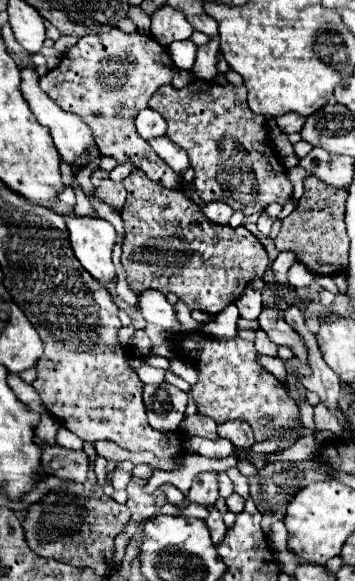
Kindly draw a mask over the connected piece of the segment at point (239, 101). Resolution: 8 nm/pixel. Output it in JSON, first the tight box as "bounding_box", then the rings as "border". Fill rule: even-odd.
{"bounding_box":[148,80,292,214],"border":[[[192,80],[184,88],[160,86],[148,108],[166,120],[166,138],[188,152],[194,168],[194,192],[202,202],[224,202],[242,214],[264,212],[272,202],[284,204],[292,196],[292,182],[272,150],[266,118],[248,110],[246,88]]]}

